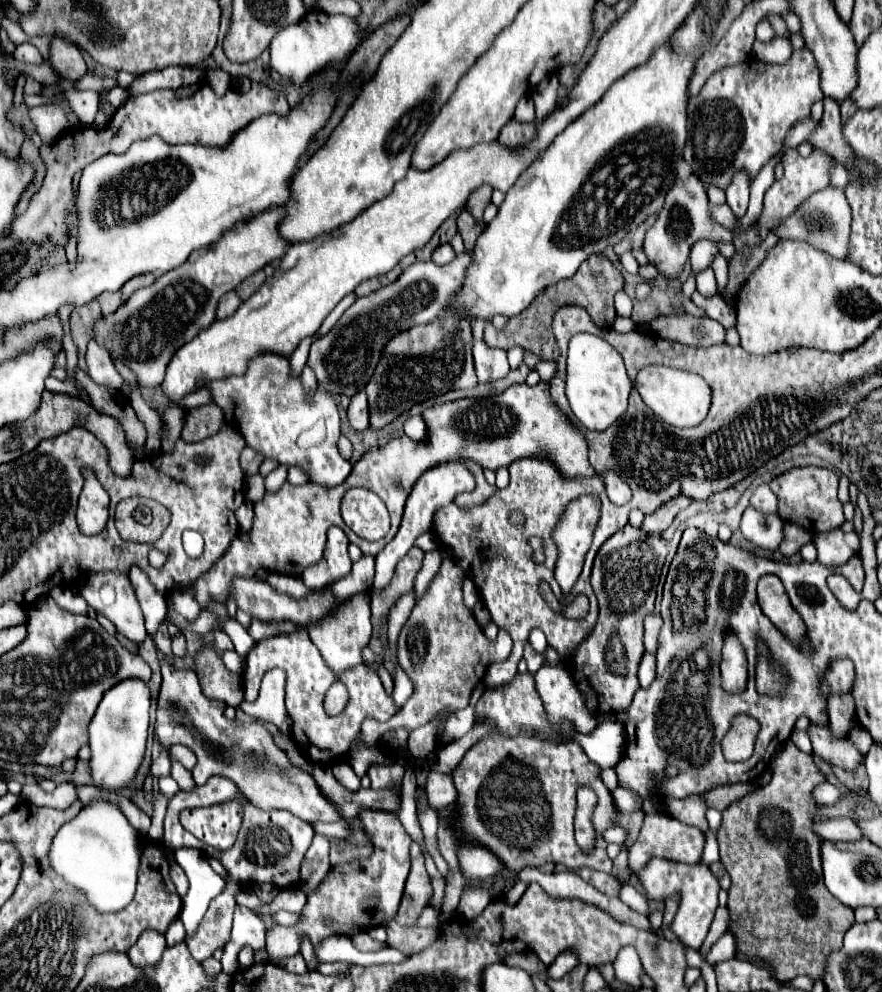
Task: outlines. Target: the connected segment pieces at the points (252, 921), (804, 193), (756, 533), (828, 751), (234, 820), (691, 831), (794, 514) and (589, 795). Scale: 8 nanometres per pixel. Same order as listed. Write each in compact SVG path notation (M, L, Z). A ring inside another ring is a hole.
M237 906L232 924L232 937L224 945L222 967L224 973L234 975L238 969L238 953L242 947L252 947L252 951L266 949L266 929L260 918L246 907Z
M788 149L786 153L788 153L788 161L786 163L782 161L784 177L780 181L774 181L774 185L764 195L764 209L760 213L758 225L766 227L766 229L772 229L780 221L784 221L784 217L790 217L796 211L796 207L802 201L806 201L816 189L824 189L824 173L830 165L830 159L824 153L814 151L808 159L802 159L796 149Z
M750 505L742 515L740 531L744 539L754 543L756 547L778 551L780 543L784 541L784 525L786 521L778 513L760 513Z
M810 725L808 727L808 735L810 735L810 741L812 741L814 753L824 757L832 765L838 765L838 767L854 771L858 767L858 763L862 761L862 755L848 741L848 737L834 739L828 727Z
M242 799L212 807L184 809L180 813L180 823L205 844L224 851L236 841L242 823Z
M646 815L640 831L640 839L628 849L628 863L632 871L642 869L650 857L664 857L682 863L700 863L704 843L706 843L706 835L696 827L684 825L680 821L672 821L672 817L664 817L664 815Z
M796 467L770 481L770 489L778 495L780 507L778 513L810 533L828 531L844 523L842 503L838 501L838 475L822 467Z
M580 787L578 789L578 805L576 805L576 821L574 821L574 827L576 827L578 833L580 833L580 817L586 819L590 809L596 807L596 803L598 803L598 797L590 787Z

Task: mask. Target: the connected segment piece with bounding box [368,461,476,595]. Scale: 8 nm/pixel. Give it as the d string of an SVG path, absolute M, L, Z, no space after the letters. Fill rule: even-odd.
M448 461L448 465L432 467L432 469L428 469L428 473L424 473L424 477L420 477L420 481L416 481L416 485L412 487L412 493L408 495L408 501L406 501L406 507L404 507L402 525L400 525L396 537L376 555L376 577L374 577L374 581L372 581L372 587L368 589L368 595L382 591L382 589L390 583L398 559L404 557L404 553L408 553L408 551L414 547L414 541L416 541L422 533L426 533L426 531L432 529L432 515L434 515L434 511L436 511L438 507L450 503L450 501L456 497L456 493L472 491L474 485L476 485L476 483L474 483L472 473L470 473L464 465L460 465L460 463L456 463L456 461Z

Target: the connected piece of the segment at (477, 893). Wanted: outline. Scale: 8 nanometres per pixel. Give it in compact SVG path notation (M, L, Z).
M466 889L462 893L462 899L460 899L460 905L458 905L458 913L462 915L462 919L466 921L472 921L476 919L484 909L486 905L490 903L490 895L486 889Z

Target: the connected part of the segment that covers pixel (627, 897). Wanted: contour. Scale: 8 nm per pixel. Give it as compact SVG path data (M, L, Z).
M624 883L622 889L620 889L620 899L622 899L626 905L630 905L632 909L648 915L648 899L646 899L638 889L634 889L634 887L630 887L630 885Z

